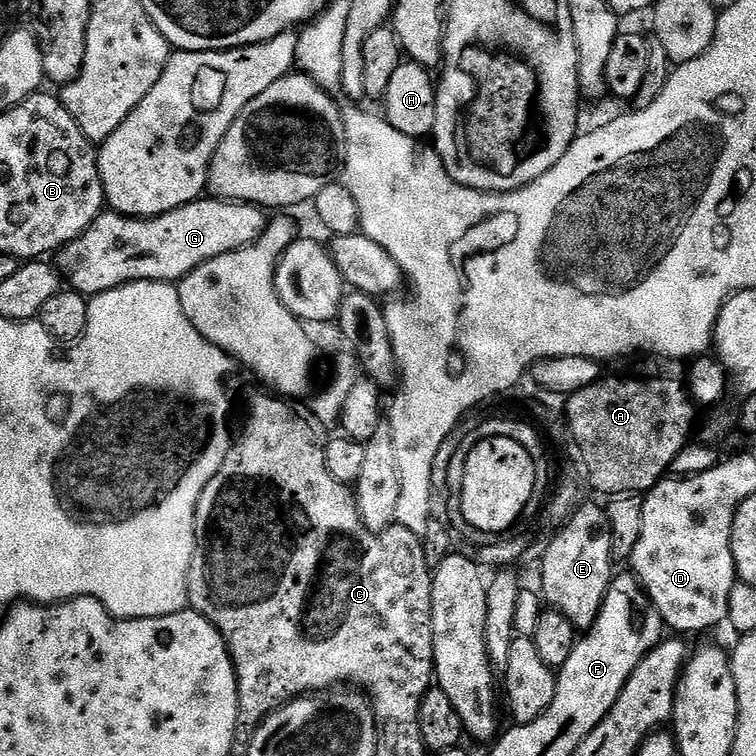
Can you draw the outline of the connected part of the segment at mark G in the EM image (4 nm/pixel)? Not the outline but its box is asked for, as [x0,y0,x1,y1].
[54,198,269,298]

